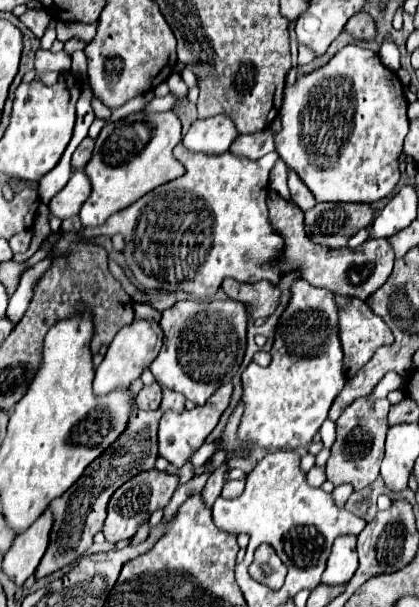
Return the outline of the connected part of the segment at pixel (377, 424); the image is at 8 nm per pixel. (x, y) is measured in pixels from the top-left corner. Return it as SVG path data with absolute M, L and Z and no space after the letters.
M357 399L353 401L343 415L337 419L337 441L331 447L331 457L327 461L327 479L333 485L341 483L353 483L353 487L365 489L371 485L380 474L380 465L383 461L383 443L385 433L389 429L387 425L387 413L389 413L389 401L387 399Z

